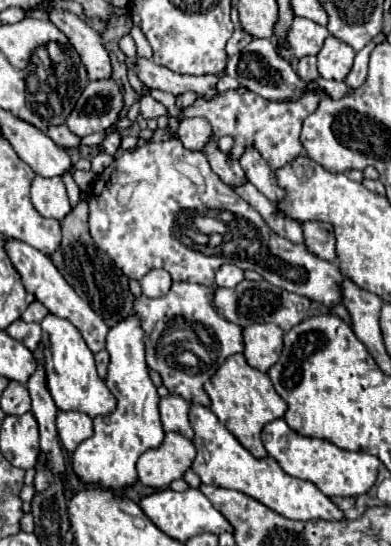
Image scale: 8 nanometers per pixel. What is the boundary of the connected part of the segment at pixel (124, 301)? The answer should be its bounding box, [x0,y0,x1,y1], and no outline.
[51,202,133,328]

